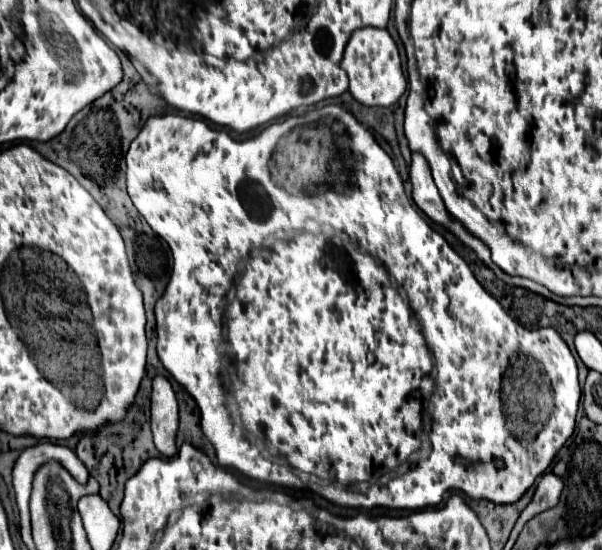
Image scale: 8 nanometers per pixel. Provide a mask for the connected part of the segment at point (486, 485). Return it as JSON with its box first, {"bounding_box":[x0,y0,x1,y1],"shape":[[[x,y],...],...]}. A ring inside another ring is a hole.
{"bounding_box":[126,105,582,509],"shape":[[[326,105],[326,107],[322,107],[322,111],[318,111],[318,109],[316,109],[316,111],[310,111],[310,113],[306,113],[306,115],[292,115],[292,117],[288,117],[288,119],[286,119],[286,121],[284,121],[284,123],[274,123],[274,125],[270,125],[270,127],[266,127],[266,129],[264,129],[264,131],[262,131],[262,133],[260,133],[260,135],[258,135],[258,137],[254,137],[254,139],[244,139],[244,141],[236,141],[236,139],[232,139],[232,137],[230,137],[230,135],[228,135],[228,131],[222,131],[222,129],[212,129],[212,127],[210,127],[210,125],[206,125],[206,121],[202,121],[202,119],[188,119],[188,117],[182,117],[182,115],[164,115],[164,117],[150,117],[150,119],[148,119],[148,121],[146,121],[146,125],[144,125],[144,127],[142,127],[142,131],[140,131],[140,133],[138,133],[138,137],[136,137],[136,139],[134,139],[134,141],[132,141],[132,145],[130,145],[130,149],[128,149],[128,155],[126,155],[126,165],[128,165],[128,171],[126,171],[126,177],[128,177],[128,195],[130,195],[130,199],[132,199],[132,203],[134,203],[134,205],[136,205],[136,209],[138,209],[138,211],[140,211],[140,213],[142,213],[142,215],[144,215],[144,219],[146,219],[146,221],[148,221],[148,225],[150,225],[150,227],[152,227],[152,229],[154,229],[154,233],[156,233],[156,235],[158,235],[158,237],[162,237],[162,239],[164,239],[164,241],[166,241],[166,243],[168,243],[168,245],[170,245],[170,249],[172,249],[172,257],[174,257],[174,267],[172,267],[172,277],[170,277],[170,283],[168,283],[168,287],[166,287],[166,291],[164,291],[164,295],[162,295],[162,297],[160,297],[160,299],[158,299],[158,301],[156,301],[156,333],[158,333],[158,357],[160,357],[160,361],[162,361],[162,365],[164,365],[164,367],[166,367],[166,369],[168,369],[168,371],[170,371],[170,373],[172,373],[172,375],[174,375],[174,379],[176,379],[176,381],[178,381],[178,383],[180,383],[180,385],[182,385],[182,387],[184,387],[184,389],[186,389],[186,391],[188,391],[188,393],[190,393],[190,395],[192,395],[192,397],[194,397],[194,399],[196,399],[196,403],[198,403],[198,407],[200,407],[200,413],[202,413],[202,421],[200,421],[200,423],[202,423],[202,431],[204,431],[204,435],[206,435],[206,437],[208,437],[208,439],[210,439],[210,441],[212,441],[212,445],[214,445],[214,449],[216,449],[216,457],[218,457],[218,461],[220,461],[220,465],[222,465],[222,467],[234,467],[234,469],[238,469],[238,471],[240,471],[240,473],[244,473],[244,475],[248,475],[248,477],[252,477],[252,479],[256,479],[256,481],[260,481],[260,483],[274,483],[274,485],[284,485],[284,487],[292,487],[292,489],[306,489],[306,487],[310,487],[310,481],[308,481],[308,483],[306,483],[306,481],[302,481],[302,479],[300,479],[300,477],[298,477],[298,475],[296,475],[296,473],[294,473],[294,469],[296,469],[296,471],[300,471],[300,473],[310,473],[310,475],[318,475],[318,477],[320,477],[320,479],[324,479],[324,481],[330,481],[330,483],[324,483],[324,481],[318,481],[318,483],[320,483],[320,485],[318,485],[318,483],[316,483],[316,487],[318,487],[318,489],[322,489],[322,497],[326,497],[326,499],[328,499],[328,497],[330,497],[330,499],[328,499],[328,501],[332,501],[332,503],[336,503],[336,505],[344,505],[344,507],[364,507],[364,509],[372,509],[372,507],[390,507],[390,509],[424,509],[424,507],[434,507],[434,505],[438,505],[438,503],[440,503],[440,501],[442,501],[442,495],[444,495],[444,493],[446,493],[446,491],[448,491],[448,489],[462,489],[462,491],[464,491],[464,493],[466,493],[466,495],[470,495],[470,497],[472,497],[472,499],[490,499],[490,501],[494,501],[494,503],[514,503],[514,501],[518,501],[518,499],[520,499],[520,497],[522,497],[522,495],[524,495],[524,491],[526,491],[526,489],[528,489],[528,487],[532,487],[532,485],[534,485],[534,481],[536,481],[536,477],[538,477],[538,475],[542,475],[542,473],[544,473],[544,471],[546,471],[546,467],[548,467],[548,465],[550,465],[550,461],[552,461],[552,459],[554,459],[554,455],[556,455],[556,453],[558,453],[558,449],[560,449],[560,447],[562,447],[562,445],[564,445],[564,441],[566,441],[566,439],[568,439],[568,437],[570,437],[570,435],[572,435],[572,431],[574,431],[574,419],[576,419],[576,413],[578,413],[578,405],[580,405],[580,397],[582,397],[582,389],[580,389],[580,383],[578,383],[578,365],[576,365],[576,359],[574,359],[574,355],[572,355],[572,351],[570,351],[570,347],[568,347],[568,345],[566,345],[566,341],[564,341],[564,339],[562,339],[562,335],[560,335],[560,333],[558,333],[558,331],[556,331],[556,329],[552,329],[552,327],[548,327],[548,329],[536,329],[536,331],[528,331],[528,329],[526,329],[526,327],[522,327],[522,325],[520,325],[520,323],[518,323],[518,321],[514,321],[514,319],[512,319],[512,317],[510,317],[510,315],[508,315],[508,313],[506,313],[506,311],[504,311],[504,309],[502,309],[502,305],[500,305],[500,303],[498,303],[498,301],[496,301],[496,299],[494,299],[494,297],[492,297],[492,295],[490,295],[490,293],[488,293],[488,291],[486,291],[486,289],[484,289],[484,287],[482,287],[482,285],[480,285],[480,283],[478,283],[478,281],[476,281],[476,277],[474,277],[474,273],[472,273],[472,271],[470,271],[470,267],[468,267],[468,263],[466,263],[466,261],[464,261],[464,259],[462,259],[462,257],[460,257],[460,255],[458,255],[458,253],[456,253],[456,251],[454,251],[454,249],[452,249],[452,247],[450,247],[450,245],[448,245],[448,241],[446,241],[446,239],[444,239],[444,237],[442,237],[442,235],[440,235],[440,233],[436,233],[436,231],[434,231],[434,229],[432,229],[432,227],[430,227],[430,225],[428,225],[428,221],[426,221],[426,219],[424,219],[424,217],[422,217],[422,215],[420,215],[420,211],[418,211],[418,209],[414,209],[414,207],[412,207],[412,202],[411,202],[411,200],[410,200],[410,199],[409,199],[409,198],[408,198],[408,196],[407,196],[407,195],[406,195],[406,193],[405,193],[405,189],[404,189],[404,187],[402,187],[402,179],[400,179],[400,175],[398,175],[398,171],[396,171],[396,167],[394,167],[394,161],[392,161],[392,157],[390,157],[390,155],[388,155],[388,153],[386,153],[386,151],[384,151],[384,149],[382,149],[382,147],[380,147],[380,145],[378,145],[378,141],[376,141],[376,137],[374,137],[374,135],[372,135],[372,133],[370,133],[370,129],[368,129],[368,127],[364,127],[364,125],[360,125],[360,123],[358,123],[358,121],[356,121],[356,119],[354,119],[354,117],[352,117],[352,113],[348,113],[348,111],[346,111],[346,109],[342,109],[342,107],[338,107],[338,105]],[[322,119],[332,119],[332,121],[340,121],[340,123],[342,123],[342,125],[344,125],[344,127],[346,127],[346,131],[348,131],[348,133],[350,133],[350,137],[352,137],[352,153],[354,153],[354,167],[352,167],[352,171],[350,171],[350,177],[348,177],[348,185],[346,185],[346,191],[337,191],[337,190],[336,190],[336,189],[335,189],[335,188],[331,188],[331,189],[329,189],[329,193],[318,193],[318,195],[312,195],[312,194],[310,194],[310,195],[309,195],[309,194],[306,194],[306,193],[298,193],[298,195],[292,195],[292,193],[288,193],[288,191],[286,191],[286,189],[282,189],[282,187],[278,187],[278,185],[276,185],[276,183],[274,183],[274,181],[272,181],[272,175],[270,175],[270,161],[272,161],[272,155],[274,155],[274,151],[276,151],[276,147],[278,147],[278,141],[280,141],[280,139],[282,139],[282,137],[286,137],[286,135],[288,135],[288,133],[290,133],[290,131],[292,131],[292,129],[294,129],[294,127],[304,127],[304,125],[308,125],[308,123],[316,123],[316,121],[322,121]],[[337,231],[344,231],[344,232],[343,232],[343,234],[346,234],[346,235],[348,235],[348,237],[350,237],[350,239],[356,239],[356,243],[358,243],[358,245],[360,245],[360,247],[364,247],[364,251],[362,251],[362,249],[360,249],[360,247],[358,247],[358,251],[346,251],[346,249],[342,249],[342,247],[340,247],[340,249],[336,249],[336,247],[334,247],[334,249],[332,249],[332,255],[331,255],[331,253],[330,253],[330,252],[329,252],[329,251],[328,251],[328,247],[331,247],[331,246],[333,246],[333,245],[334,245],[334,244],[335,244],[335,243],[334,243],[334,238],[335,238],[335,237],[334,237],[334,232],[337,232]],[[334,253],[342,253],[342,255],[344,255],[344,259],[340,259],[340,257],[338,257],[338,259],[336,259],[336,255],[334,255]],[[325,254],[328,254],[328,255],[329,255],[329,254],[330,254],[330,255],[331,255],[331,256],[332,256],[332,262],[331,262],[331,261],[330,261],[330,260],[328,260],[328,261],[327,261],[327,260],[326,260],[326,259],[328,259],[328,257],[324,257],[324,256],[325,256]],[[249,255],[250,255],[250,261],[248,261],[248,265],[246,265],[246,271],[244,271],[244,273],[240,273],[240,271],[241,271],[241,270],[240,270],[240,268],[239,268],[239,267],[240,267],[240,266],[239,266],[239,265],[240,265],[240,261],[241,261],[241,267],[245,267],[245,266],[244,266],[244,265],[245,265],[245,264],[244,264],[244,261],[245,261],[245,259],[246,259],[246,258],[247,258],[247,257],[248,257],[248,256],[249,256]],[[230,289],[232,289],[232,291],[234,291],[234,293],[230,293],[230,305],[228,305],[228,311],[226,311],[226,315],[224,315],[224,309],[226,309],[226,305],[227,305],[227,300],[226,300],[226,295],[228,295],[228,291],[230,291]],[[432,363],[436,363],[436,389],[434,389],[434,379],[432,379],[432,369],[434,369],[434,365],[432,365]],[[430,395],[432,395],[432,397],[434,397],[434,399],[436,399],[436,401],[434,401],[434,403],[436,403],[436,405],[434,405],[434,409],[432,409],[432,421],[427,421],[427,426],[428,426],[428,427],[430,427],[430,426],[431,426],[431,424],[432,424],[432,423],[434,423],[434,427],[432,427],[432,435],[430,435],[430,441],[432,441],[432,451],[430,451],[430,455],[428,455],[428,457],[426,457],[426,459],[424,459],[424,461],[420,461],[420,463],[418,463],[418,465],[412,465],[412,467],[410,467],[410,469],[408,469],[408,471],[406,471],[406,473],[404,473],[404,475],[396,475],[396,477],[392,477],[392,479],[390,479],[390,481],[388,481],[388,483],[386,483],[386,485],[380,485],[380,483],[374,483],[374,479],[372,479],[372,477],[376,477],[376,475],[378,475],[378,477],[380,477],[380,473],[374,473],[374,471],[392,471],[392,469],[396,469],[396,465],[398,465],[398,463],[400,463],[400,461],[406,461],[406,459],[408,459],[408,457],[410,457],[410,453],[412,453],[412,451],[414,451],[414,449],[418,449],[418,445],[420,445],[420,439],[418,439],[418,437],[416,437],[416,431],[420,431],[420,427],[422,427],[422,413],[424,413],[424,411],[426,411],[426,401],[428,401],[428,399],[430,399]],[[534,417],[536,417],[536,423],[538,423],[538,421],[540,421],[540,425],[542,425],[542,419],[544,419],[544,425],[542,425],[542,429],[540,429],[540,431],[538,431],[538,433],[536,433],[536,437],[534,437],[534,439],[530,439],[530,441],[526,441],[526,437],[530,437],[530,435],[532,435],[532,427],[536,427],[536,425],[534,425]],[[248,433],[252,433],[252,435],[254,435],[254,437],[256,437],[256,439],[258,439],[258,441],[262,441],[262,443],[264,443],[264,445],[266,445],[266,447],[268,447],[268,449],[266,449],[266,447],[258,447],[258,445],[254,445],[254,443],[252,443],[252,441],[251,441],[251,440],[250,440],[250,435],[249,435],[249,434],[248,434]],[[268,451],[270,451],[270,455],[272,455],[272,457],[274,457],[274,461],[278,461],[278,463],[284,463],[284,461],[288,461],[288,465],[278,465],[278,463],[272,463],[272,461],[270,461],[270,455],[268,455]],[[362,481],[372,481],[372,485],[368,485],[368,489],[366,489],[366,493],[356,493],[356,491],[352,491],[352,487],[348,487],[348,485],[354,485],[354,483],[362,483]]]}

